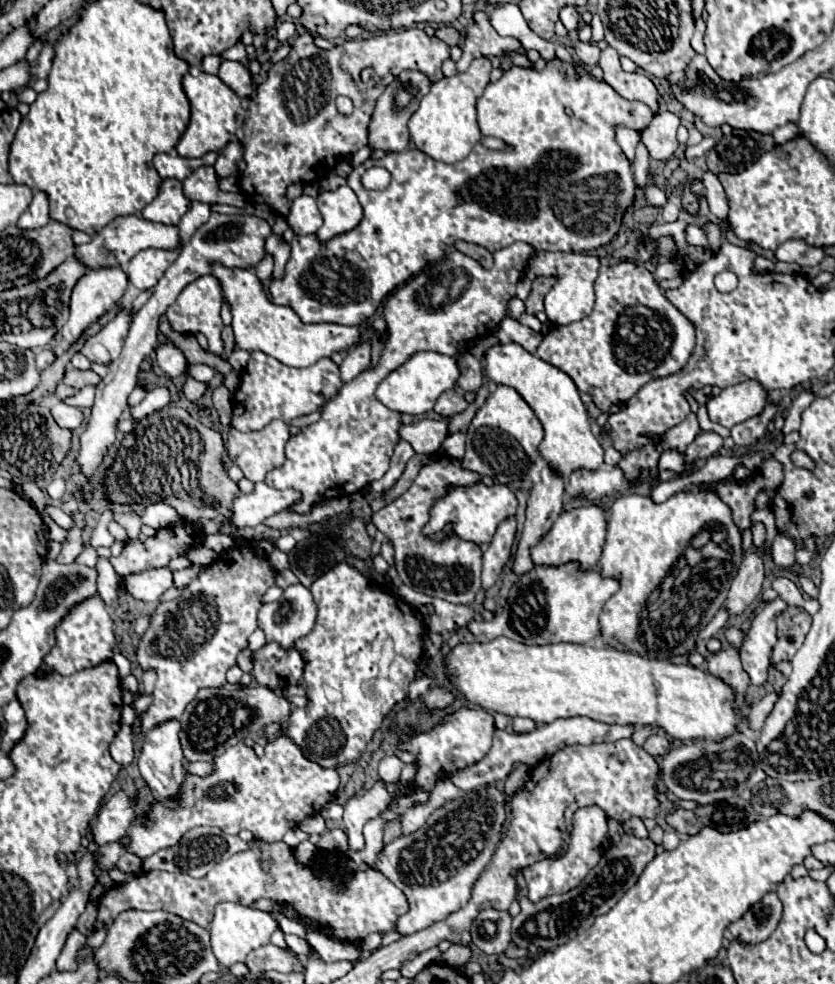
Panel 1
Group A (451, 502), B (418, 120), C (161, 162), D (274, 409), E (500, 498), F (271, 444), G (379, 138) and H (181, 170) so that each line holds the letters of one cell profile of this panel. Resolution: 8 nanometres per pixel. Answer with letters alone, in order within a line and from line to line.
A E
B
C H
D
F
G

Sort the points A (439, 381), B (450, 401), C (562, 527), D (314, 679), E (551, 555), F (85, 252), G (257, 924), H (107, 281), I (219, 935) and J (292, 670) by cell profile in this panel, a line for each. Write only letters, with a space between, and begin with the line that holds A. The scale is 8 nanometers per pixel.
A
B
C E
D
F
G I
H
J

